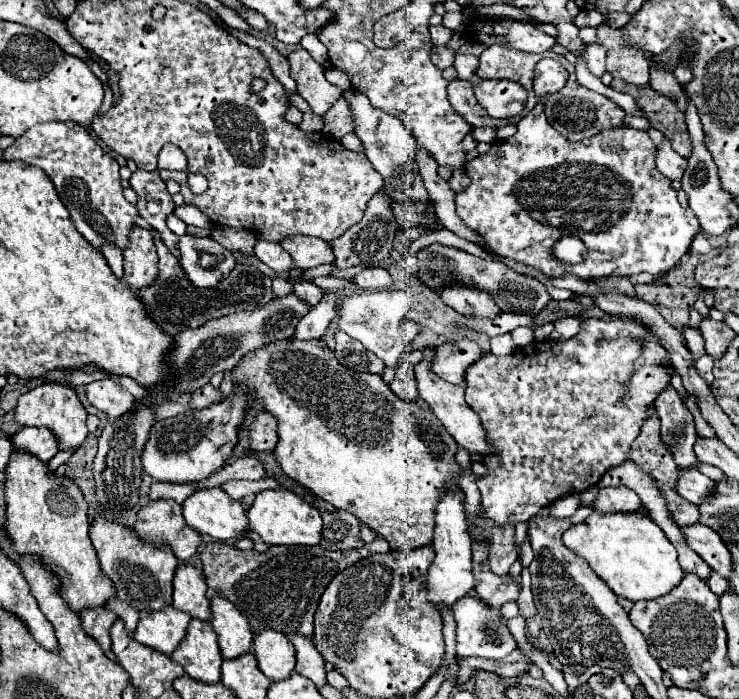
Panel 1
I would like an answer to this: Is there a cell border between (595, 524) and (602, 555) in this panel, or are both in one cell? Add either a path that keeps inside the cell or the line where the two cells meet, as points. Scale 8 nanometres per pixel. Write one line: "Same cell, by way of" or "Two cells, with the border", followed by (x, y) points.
Same cell, by way of (600, 540)

